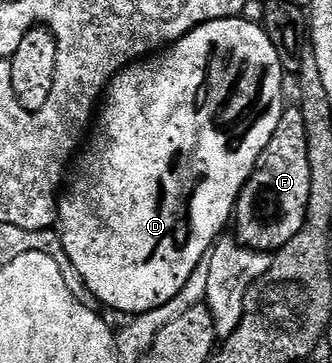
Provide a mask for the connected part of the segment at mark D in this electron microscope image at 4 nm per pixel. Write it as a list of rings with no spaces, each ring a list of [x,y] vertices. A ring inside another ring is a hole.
[[[233,18],[206,22],[193,32],[187,32],[175,44],[143,60],[138,60],[134,64],[126,65],[108,85],[106,95],[102,100],[102,107],[95,117],[94,127],[83,145],[82,151],[75,157],[74,167],[66,180],[66,187],[59,193],[60,244],[64,247],[64,252],[68,255],[73,270],[80,275],[81,282],[92,291],[93,298],[101,300],[106,307],[113,308],[116,312],[139,314],[155,308],[163,309],[176,297],[178,290],[182,290],[182,286],[186,286],[190,274],[194,274],[198,265],[205,263],[208,253],[212,250],[212,245],[227,229],[224,227],[227,224],[229,227],[234,216],[236,200],[240,197],[246,181],[256,171],[257,160],[265,150],[267,143],[270,142],[270,138],[273,137],[278,121],[284,113],[286,70],[281,66],[278,50],[274,50],[274,42],[270,42],[270,38],[257,21],[255,24],[252,20],[244,19]]]

